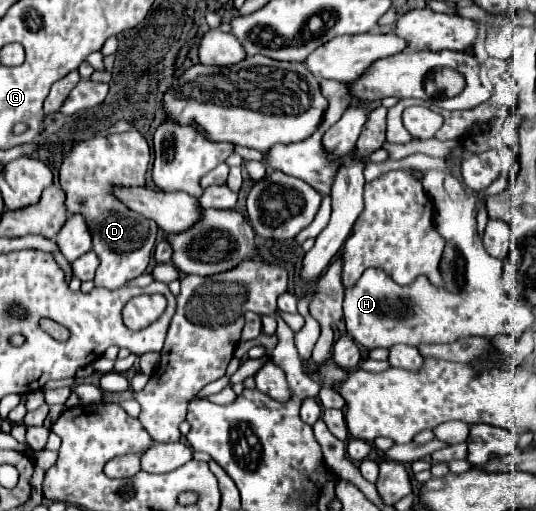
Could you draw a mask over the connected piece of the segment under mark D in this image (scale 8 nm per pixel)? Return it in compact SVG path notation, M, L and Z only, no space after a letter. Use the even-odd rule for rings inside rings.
M124 132L112 136L86 138L70 148L60 166L60 188L66 192L68 212L82 214L92 234L92 250L100 258L94 284L116 290L128 280L145 272L158 238L154 220L130 210L120 202L112 190L114 186L132 188L146 184L146 170L150 162L150 148L140 132Z

